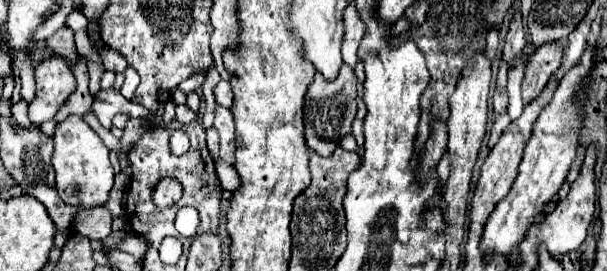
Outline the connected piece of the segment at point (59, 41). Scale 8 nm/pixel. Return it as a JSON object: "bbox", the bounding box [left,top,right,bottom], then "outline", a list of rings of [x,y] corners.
{"bbox":[47,26,75,60],"outline":[[[63,26],[61,30],[57,30],[49,40],[47,44],[53,48],[55,54],[63,56],[63,58],[69,58],[69,60],[75,60],[75,42],[73,42],[73,30]]]}

